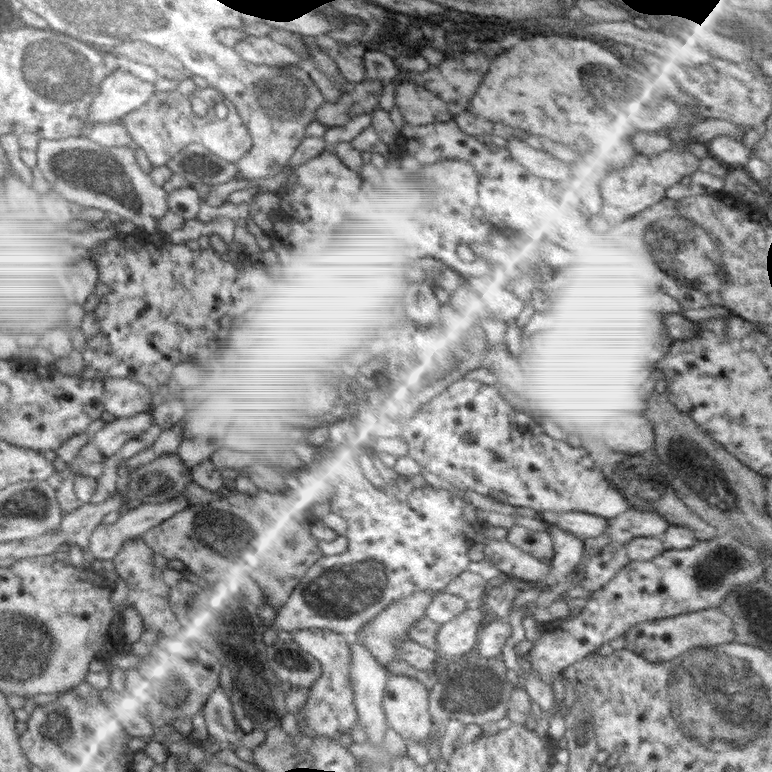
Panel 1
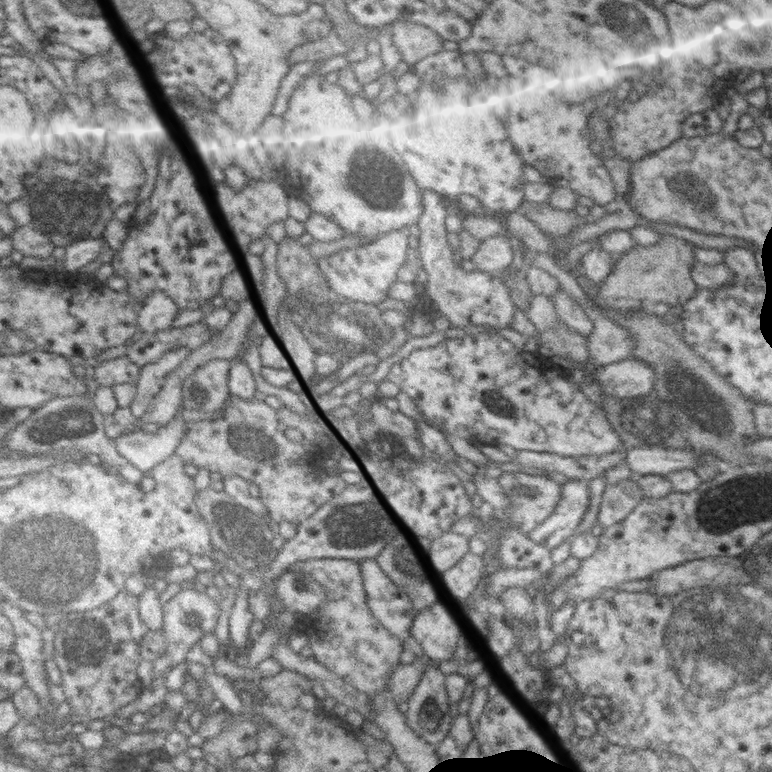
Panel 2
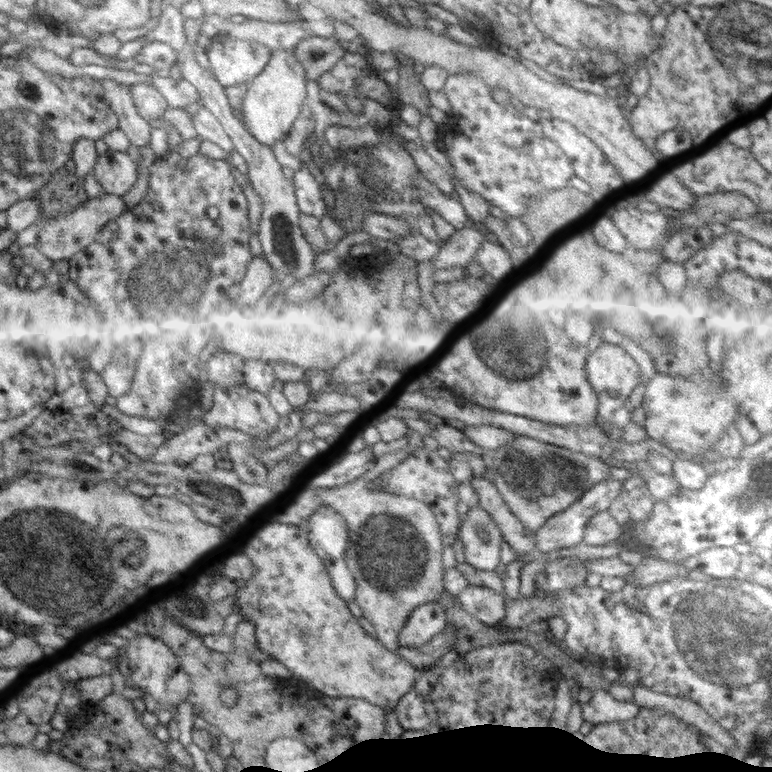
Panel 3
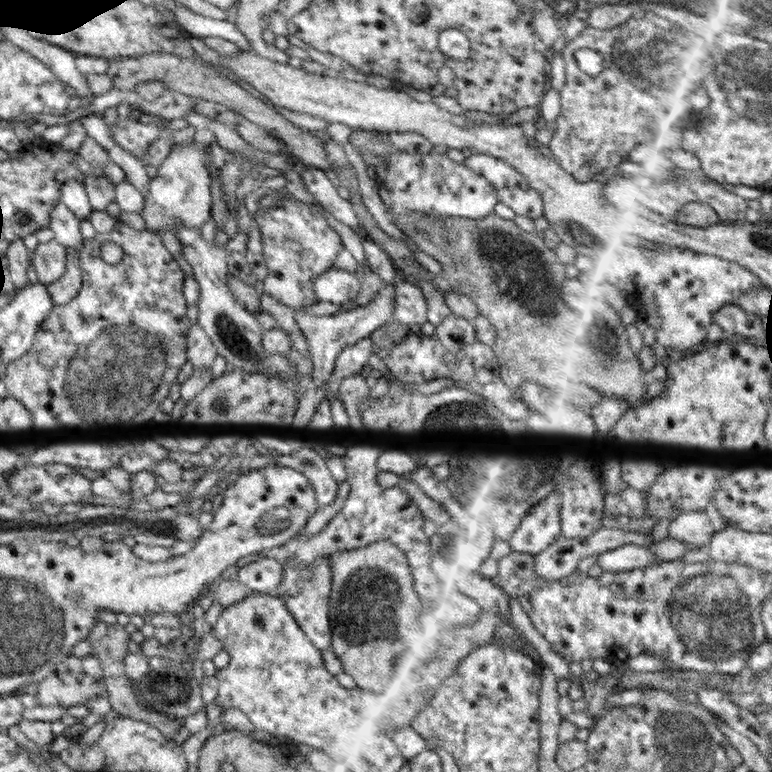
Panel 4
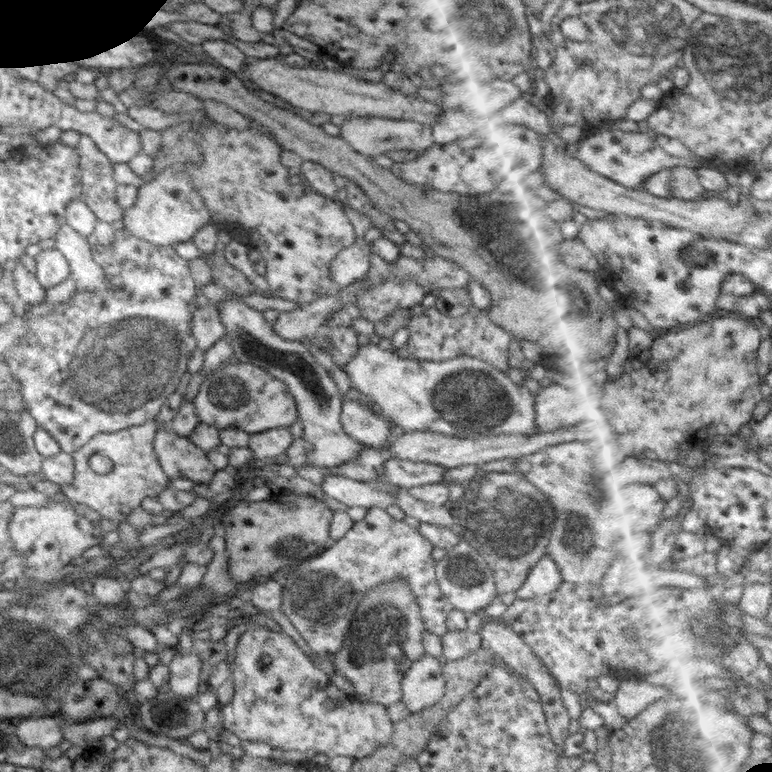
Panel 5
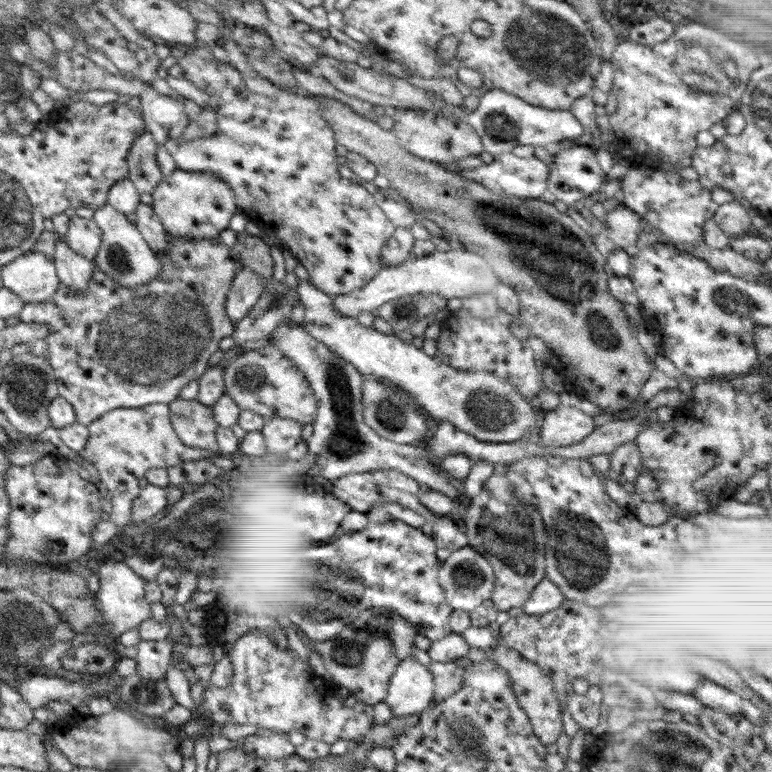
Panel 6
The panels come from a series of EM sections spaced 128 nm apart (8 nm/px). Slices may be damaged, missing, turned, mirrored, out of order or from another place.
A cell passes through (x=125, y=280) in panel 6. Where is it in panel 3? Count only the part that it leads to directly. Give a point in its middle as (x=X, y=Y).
(x=138, y=132)

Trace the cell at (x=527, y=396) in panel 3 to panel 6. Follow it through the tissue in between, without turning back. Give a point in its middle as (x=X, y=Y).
(x=480, y=404)

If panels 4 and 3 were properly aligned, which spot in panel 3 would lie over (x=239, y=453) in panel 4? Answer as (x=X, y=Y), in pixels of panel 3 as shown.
(x=300, y=429)

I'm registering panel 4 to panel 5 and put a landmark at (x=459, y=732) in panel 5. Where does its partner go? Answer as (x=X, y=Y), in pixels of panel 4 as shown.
(x=447, y=700)

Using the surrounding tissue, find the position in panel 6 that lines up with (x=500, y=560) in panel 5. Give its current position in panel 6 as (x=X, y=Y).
(x=507, y=570)

